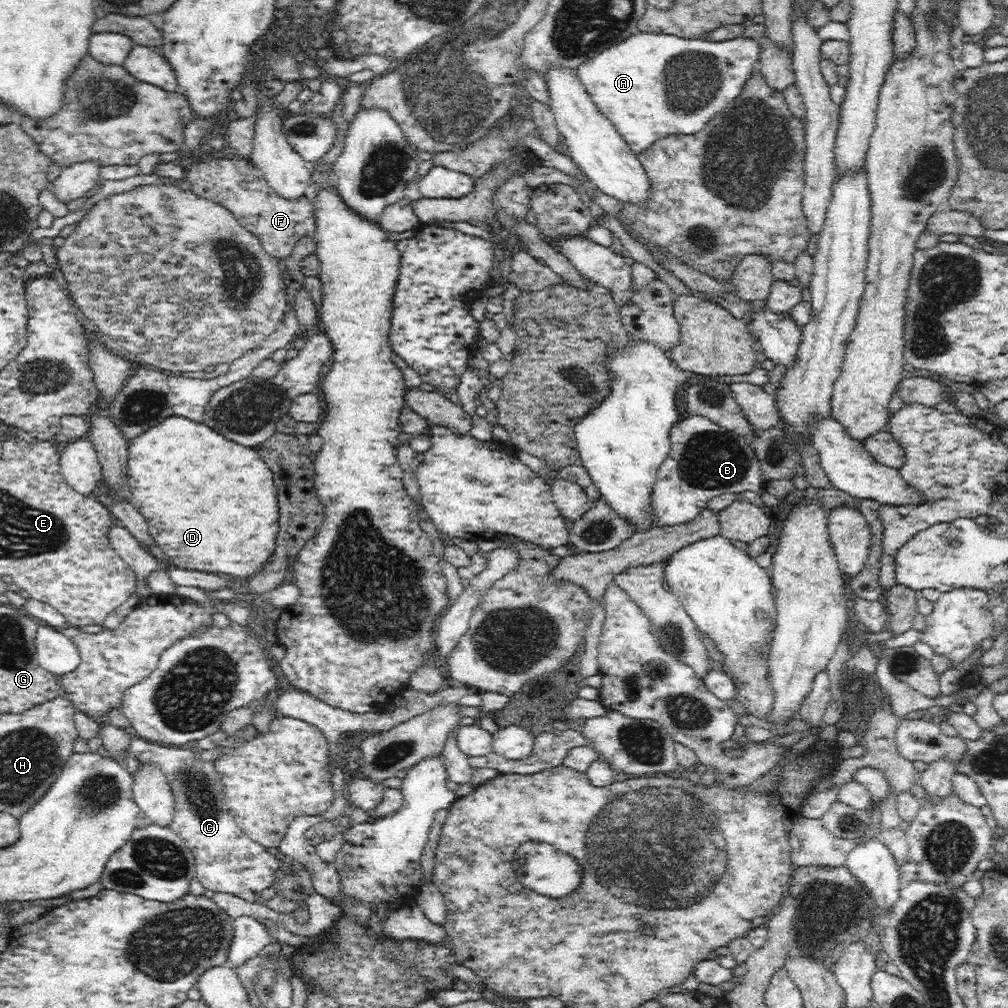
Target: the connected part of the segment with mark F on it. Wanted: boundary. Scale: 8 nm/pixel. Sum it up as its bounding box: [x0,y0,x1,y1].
[184,157,316,259]

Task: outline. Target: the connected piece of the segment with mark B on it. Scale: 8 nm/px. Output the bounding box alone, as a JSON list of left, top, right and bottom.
[650,414,768,526]

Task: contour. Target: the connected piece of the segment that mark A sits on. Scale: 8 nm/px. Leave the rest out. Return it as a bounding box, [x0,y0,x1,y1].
[576,32,763,154]

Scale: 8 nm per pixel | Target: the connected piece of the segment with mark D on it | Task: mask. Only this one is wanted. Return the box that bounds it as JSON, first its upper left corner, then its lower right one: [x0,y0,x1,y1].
[127,416,279,579]

